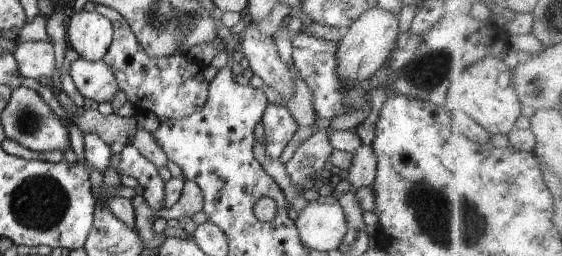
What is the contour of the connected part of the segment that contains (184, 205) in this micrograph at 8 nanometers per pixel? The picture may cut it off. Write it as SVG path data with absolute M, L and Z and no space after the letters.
M186 180L179 200L173 206L169 208L163 207L157 210L157 212L152 212L152 214L156 219L176 218L180 220L186 217L191 218L193 214L197 214L197 212L202 210L203 204L203 195L197 183Z

